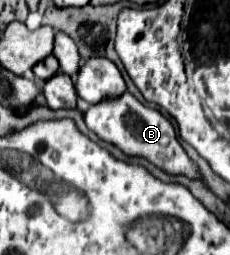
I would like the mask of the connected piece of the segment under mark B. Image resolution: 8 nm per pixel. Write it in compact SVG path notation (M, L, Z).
M125 92L125 94L123 94L121 98L117 98L117 100L103 100L101 104L89 106L87 112L85 112L85 124L87 124L87 128L89 128L91 132L95 132L103 142L117 146L117 148L119 148L123 154L127 154L127 156L145 158L147 162L155 164L159 170L163 170L163 172L167 172L167 174L171 174L171 176L187 176L189 180L201 180L201 182L205 182L205 178L201 176L197 164L187 156L187 152L183 150L183 146L179 144L177 132L175 132L173 124L171 124L159 110L149 108L149 106L143 106L143 104L141 104L133 94L129 94L129 92Z

